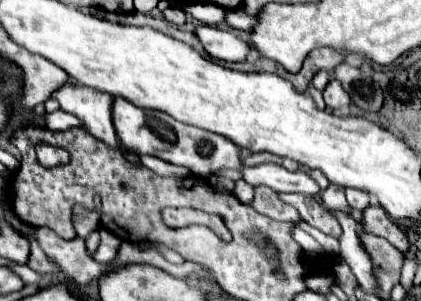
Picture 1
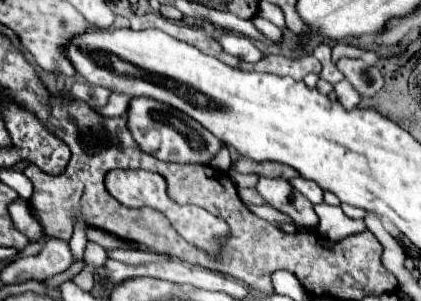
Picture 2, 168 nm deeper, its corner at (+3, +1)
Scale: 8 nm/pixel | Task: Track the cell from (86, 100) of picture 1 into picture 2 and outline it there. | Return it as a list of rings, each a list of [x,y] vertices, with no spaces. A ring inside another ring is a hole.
[[[112,93],[108,103],[104,107],[94,107],[94,111],[100,113],[102,117],[118,117],[118,115],[124,115],[124,111],[128,109],[128,101],[130,101],[128,95]]]

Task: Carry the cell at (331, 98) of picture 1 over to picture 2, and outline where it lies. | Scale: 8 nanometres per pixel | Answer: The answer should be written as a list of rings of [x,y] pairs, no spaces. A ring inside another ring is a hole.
[[[342,79],[340,83],[334,85],[334,93],[336,93],[338,101],[344,105],[344,109],[354,109],[360,103],[360,95],[354,91],[354,87],[346,79]]]

